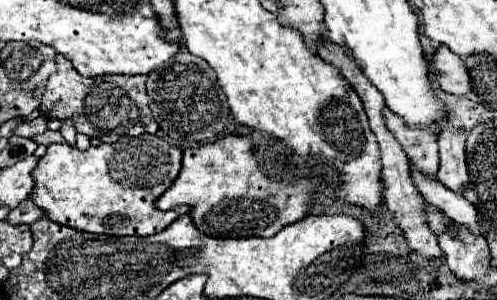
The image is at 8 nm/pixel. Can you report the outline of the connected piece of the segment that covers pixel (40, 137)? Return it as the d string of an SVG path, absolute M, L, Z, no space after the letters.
M47 130L47 132L43 132L43 134L37 134L37 136L33 136L33 140L35 140L37 144L45 144L45 146L65 142L63 136L61 136L61 132L53 132L53 130Z

